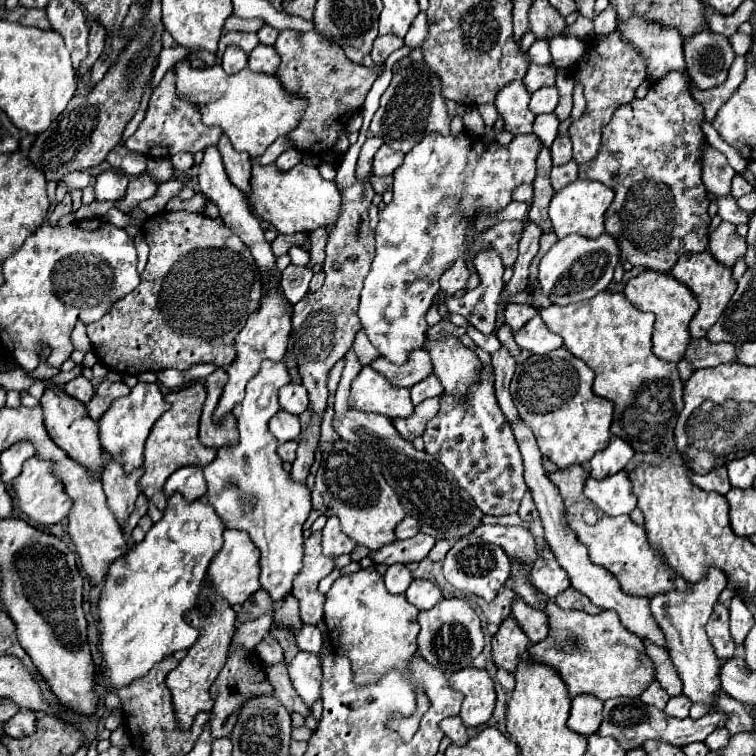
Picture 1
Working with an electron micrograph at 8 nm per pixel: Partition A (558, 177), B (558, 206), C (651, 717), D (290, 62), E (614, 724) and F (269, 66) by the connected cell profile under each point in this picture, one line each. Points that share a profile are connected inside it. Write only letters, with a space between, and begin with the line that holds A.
A
B
C E
D
F

